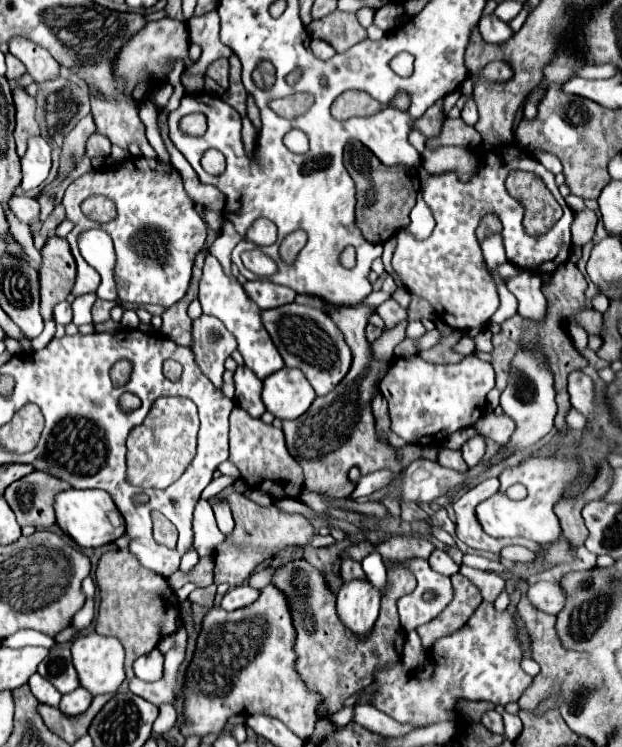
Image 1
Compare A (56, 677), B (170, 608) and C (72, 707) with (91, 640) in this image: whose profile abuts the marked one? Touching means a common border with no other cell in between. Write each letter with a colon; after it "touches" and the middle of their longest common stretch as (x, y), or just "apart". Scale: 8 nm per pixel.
A: touches (74, 666)
B: touches (124, 652)
C: touches (87, 690)

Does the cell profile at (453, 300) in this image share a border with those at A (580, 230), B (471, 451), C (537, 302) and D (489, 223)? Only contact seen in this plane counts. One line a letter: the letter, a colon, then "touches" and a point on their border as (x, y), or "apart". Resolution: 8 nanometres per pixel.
A: touches (570, 229)
B: apart
C: touches (531, 271)
D: touches (481, 218)

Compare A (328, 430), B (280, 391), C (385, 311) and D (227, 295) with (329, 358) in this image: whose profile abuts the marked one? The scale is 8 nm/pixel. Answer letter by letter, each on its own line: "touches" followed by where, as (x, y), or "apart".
A: touches (350, 352)
B: touches (304, 376)
C: apart
D: touches (271, 338)

